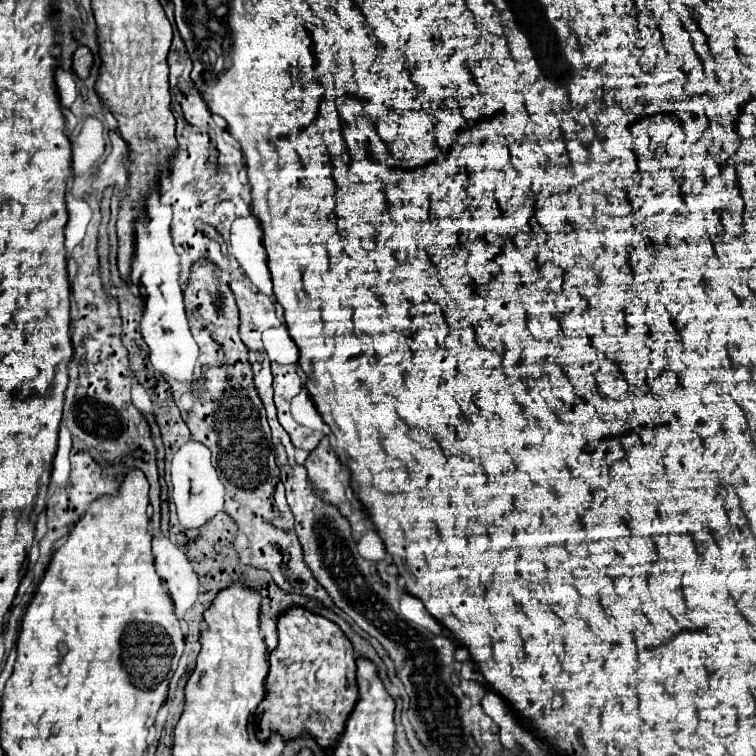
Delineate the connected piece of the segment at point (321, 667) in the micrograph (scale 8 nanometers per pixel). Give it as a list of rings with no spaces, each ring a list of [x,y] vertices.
[[[305,607],[287,609],[287,613],[279,615],[277,639],[279,643],[269,655],[271,667],[265,679],[265,697],[257,707],[259,735],[267,739],[273,731],[277,731],[283,735],[283,739],[291,739],[299,733],[311,733],[321,747],[329,749],[343,733],[343,723],[347,721],[357,701],[357,683],[355,683],[357,665],[355,665],[353,645],[337,623],[325,619],[319,613],[311,613]]]

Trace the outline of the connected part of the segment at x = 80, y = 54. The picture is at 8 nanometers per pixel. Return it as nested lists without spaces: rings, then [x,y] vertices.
[[[79,47],[73,55],[73,71],[79,75],[79,77],[89,77],[91,73],[91,67],[93,67],[93,55],[87,47]]]

